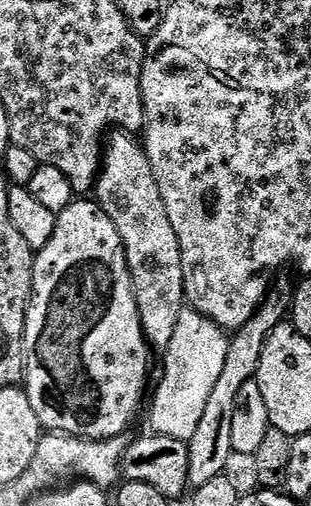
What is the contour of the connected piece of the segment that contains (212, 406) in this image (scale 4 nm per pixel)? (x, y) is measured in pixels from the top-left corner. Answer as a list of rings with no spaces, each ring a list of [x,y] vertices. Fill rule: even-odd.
[[[271,292],[266,301],[239,330],[233,331],[228,344],[228,356],[224,359],[224,369],[216,379],[216,388],[212,388],[212,396],[208,396],[208,404],[204,408],[204,416],[200,416],[200,425],[188,440],[188,476],[191,487],[197,488],[208,484],[208,480],[216,480],[216,476],[226,474],[230,458],[235,457],[232,448],[232,412],[236,409],[236,395],[244,384],[255,381],[260,368],[260,356],[264,353],[264,344],[268,336],[277,326],[283,325],[291,313],[291,295]]]

